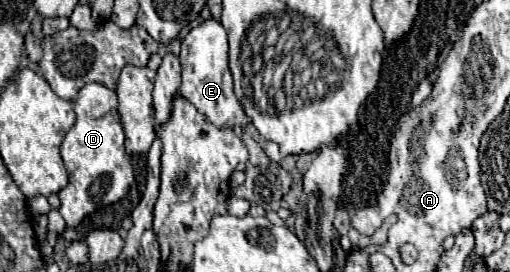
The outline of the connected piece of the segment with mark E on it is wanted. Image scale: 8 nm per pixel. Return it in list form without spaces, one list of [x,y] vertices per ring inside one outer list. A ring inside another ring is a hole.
[[[210,19],[202,25],[194,27],[186,39],[182,41],[180,63],[182,63],[182,87],[180,95],[188,99],[208,123],[216,125],[218,129],[244,129],[252,119],[244,113],[240,101],[232,91],[232,75],[228,69],[228,33],[222,23]]]

